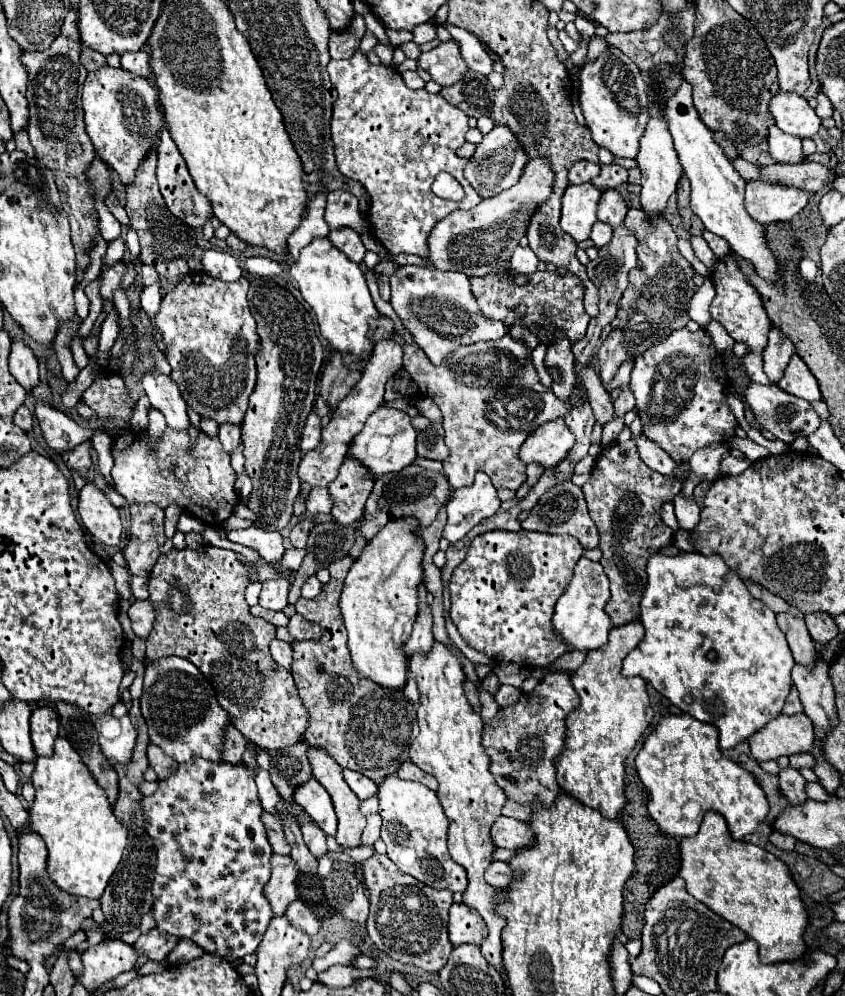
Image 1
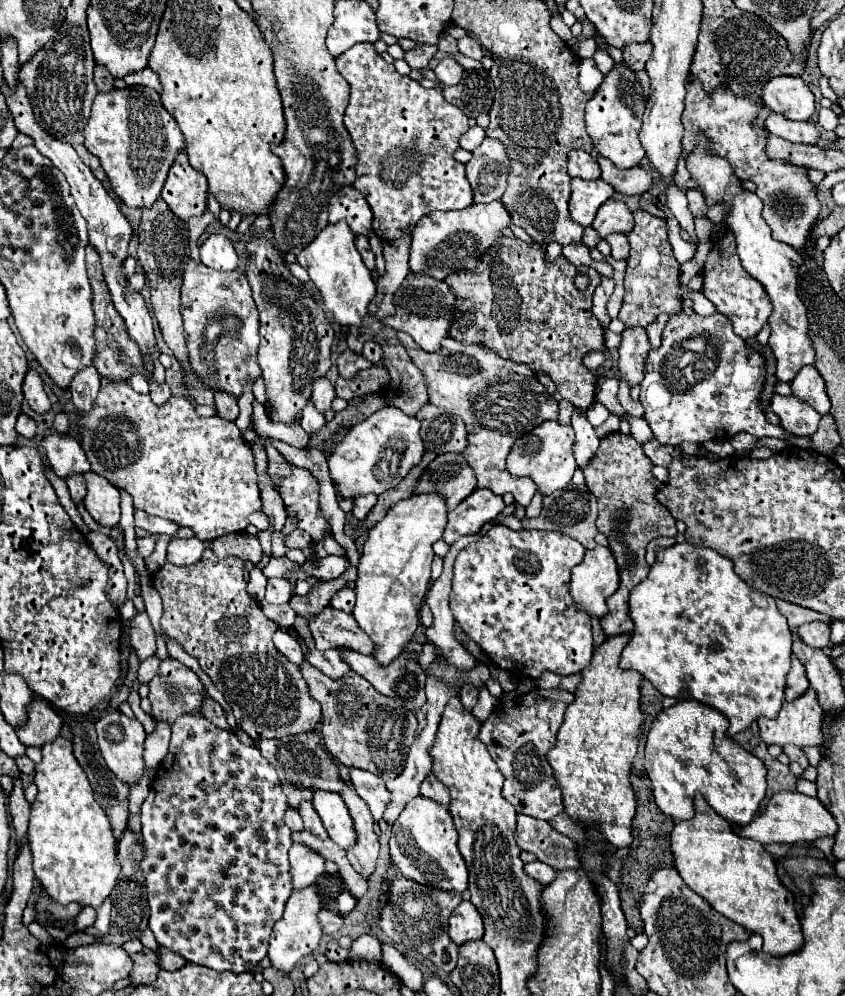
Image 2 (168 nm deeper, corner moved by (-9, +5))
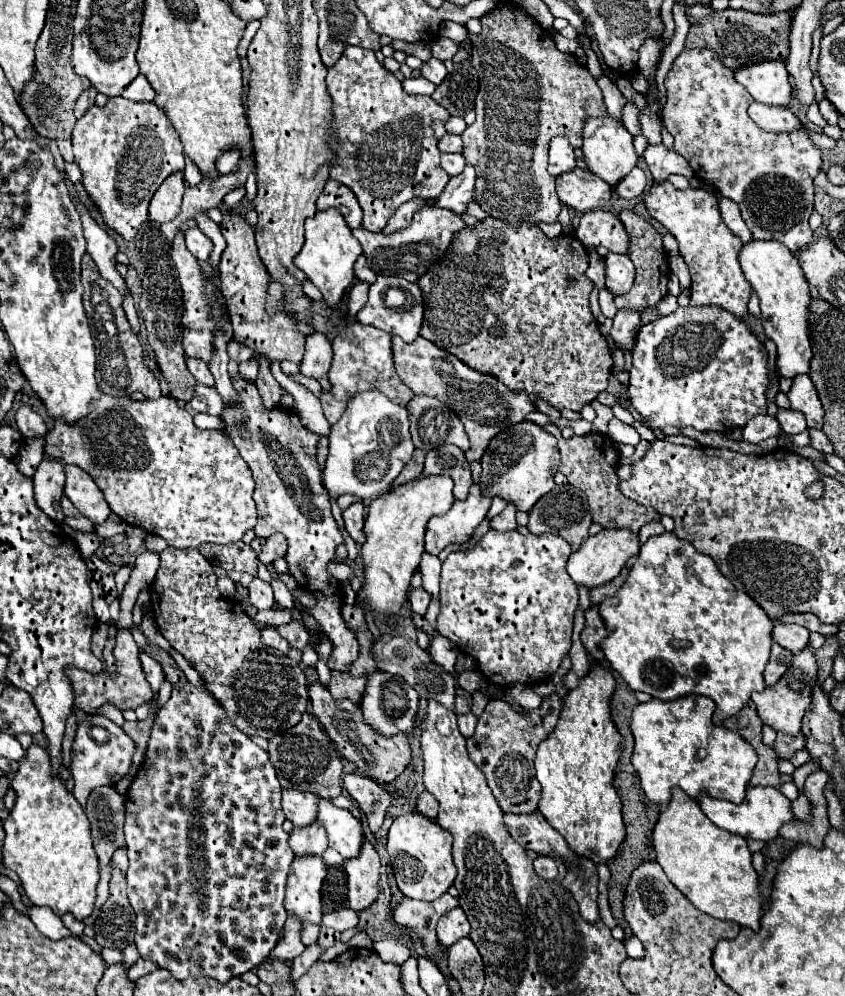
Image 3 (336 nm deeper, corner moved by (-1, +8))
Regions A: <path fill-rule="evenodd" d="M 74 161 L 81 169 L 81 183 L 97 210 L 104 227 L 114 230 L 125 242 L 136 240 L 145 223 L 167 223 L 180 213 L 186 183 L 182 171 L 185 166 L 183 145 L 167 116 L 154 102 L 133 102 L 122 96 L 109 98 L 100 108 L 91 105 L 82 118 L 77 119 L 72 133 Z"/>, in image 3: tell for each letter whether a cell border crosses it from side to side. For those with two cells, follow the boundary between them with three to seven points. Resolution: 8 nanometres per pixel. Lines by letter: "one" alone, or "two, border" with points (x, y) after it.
A: two, border (181, 171), (171, 173), (152, 194), (147, 209), (148, 221)

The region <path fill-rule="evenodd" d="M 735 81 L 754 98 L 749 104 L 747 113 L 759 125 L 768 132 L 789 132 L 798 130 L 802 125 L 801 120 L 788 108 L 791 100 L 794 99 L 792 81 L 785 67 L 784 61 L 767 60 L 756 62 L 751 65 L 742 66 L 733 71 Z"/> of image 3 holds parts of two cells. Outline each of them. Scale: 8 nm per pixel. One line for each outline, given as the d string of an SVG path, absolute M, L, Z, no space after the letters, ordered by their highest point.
M767 60L733 71L735 81L756 100L769 106L789 106L794 99L792 81L784 61Z
M753 100L747 113L753 122L768 132L789 132L798 130L802 125L801 120L786 106L769 106Z

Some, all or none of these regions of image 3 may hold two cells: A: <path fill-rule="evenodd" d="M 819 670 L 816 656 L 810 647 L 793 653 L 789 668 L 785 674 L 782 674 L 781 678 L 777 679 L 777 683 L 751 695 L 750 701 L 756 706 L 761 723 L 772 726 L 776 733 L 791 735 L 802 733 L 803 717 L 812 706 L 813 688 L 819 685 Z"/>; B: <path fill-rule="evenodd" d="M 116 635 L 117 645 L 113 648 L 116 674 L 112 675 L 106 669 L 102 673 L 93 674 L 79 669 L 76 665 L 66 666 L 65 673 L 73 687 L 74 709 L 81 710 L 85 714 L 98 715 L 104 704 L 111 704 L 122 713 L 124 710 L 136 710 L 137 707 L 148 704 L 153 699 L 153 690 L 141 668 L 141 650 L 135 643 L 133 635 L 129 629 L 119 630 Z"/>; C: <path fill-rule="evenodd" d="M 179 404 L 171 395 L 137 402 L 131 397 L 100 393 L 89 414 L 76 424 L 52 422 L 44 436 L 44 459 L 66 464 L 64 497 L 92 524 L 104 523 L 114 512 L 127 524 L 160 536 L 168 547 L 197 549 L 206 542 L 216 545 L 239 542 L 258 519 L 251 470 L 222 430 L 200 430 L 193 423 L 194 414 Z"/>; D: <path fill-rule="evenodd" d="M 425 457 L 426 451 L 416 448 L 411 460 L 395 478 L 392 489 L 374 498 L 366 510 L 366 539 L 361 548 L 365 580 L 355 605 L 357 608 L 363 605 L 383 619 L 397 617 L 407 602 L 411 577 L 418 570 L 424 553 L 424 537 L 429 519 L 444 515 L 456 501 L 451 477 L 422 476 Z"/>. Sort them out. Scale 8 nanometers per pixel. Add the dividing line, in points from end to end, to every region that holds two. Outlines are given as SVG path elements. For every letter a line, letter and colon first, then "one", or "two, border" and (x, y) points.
A: one
B: one
C: two, border (66, 465), (78, 465), (90, 477), (100, 490), (112, 512)
D: two, border (422, 476), (404, 481), (392, 487)

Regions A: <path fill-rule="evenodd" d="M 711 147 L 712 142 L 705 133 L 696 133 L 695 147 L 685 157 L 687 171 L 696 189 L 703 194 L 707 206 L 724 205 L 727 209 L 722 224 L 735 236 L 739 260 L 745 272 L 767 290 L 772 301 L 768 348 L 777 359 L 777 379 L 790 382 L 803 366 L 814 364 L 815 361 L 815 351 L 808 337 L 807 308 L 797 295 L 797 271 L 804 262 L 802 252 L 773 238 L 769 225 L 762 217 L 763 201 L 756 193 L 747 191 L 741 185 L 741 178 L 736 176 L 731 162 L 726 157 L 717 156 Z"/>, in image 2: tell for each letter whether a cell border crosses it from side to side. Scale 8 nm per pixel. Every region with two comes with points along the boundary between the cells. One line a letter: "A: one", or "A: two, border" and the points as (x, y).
A: one

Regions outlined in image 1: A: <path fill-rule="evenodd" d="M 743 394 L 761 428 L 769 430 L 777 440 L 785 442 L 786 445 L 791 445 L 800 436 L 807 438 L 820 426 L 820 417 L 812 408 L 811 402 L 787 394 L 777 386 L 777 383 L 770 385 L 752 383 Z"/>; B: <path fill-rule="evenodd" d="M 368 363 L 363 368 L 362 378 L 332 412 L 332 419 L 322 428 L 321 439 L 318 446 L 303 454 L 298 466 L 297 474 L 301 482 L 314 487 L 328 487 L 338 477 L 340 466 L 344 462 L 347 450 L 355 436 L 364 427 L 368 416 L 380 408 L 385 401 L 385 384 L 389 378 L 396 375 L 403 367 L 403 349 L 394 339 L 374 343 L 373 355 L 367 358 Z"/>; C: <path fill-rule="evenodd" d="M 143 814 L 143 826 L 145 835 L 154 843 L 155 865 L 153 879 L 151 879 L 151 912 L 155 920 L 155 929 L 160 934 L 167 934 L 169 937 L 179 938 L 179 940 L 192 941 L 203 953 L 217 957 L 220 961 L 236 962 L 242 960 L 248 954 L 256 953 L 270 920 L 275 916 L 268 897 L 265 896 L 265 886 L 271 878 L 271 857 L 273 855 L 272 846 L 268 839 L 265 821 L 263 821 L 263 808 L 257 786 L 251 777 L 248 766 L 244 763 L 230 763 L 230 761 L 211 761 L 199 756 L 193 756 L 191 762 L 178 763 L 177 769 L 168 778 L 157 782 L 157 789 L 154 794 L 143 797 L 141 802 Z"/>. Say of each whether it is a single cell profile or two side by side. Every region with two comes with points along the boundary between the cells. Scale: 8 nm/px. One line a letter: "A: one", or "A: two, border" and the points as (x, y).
A: one
B: one
C: one

